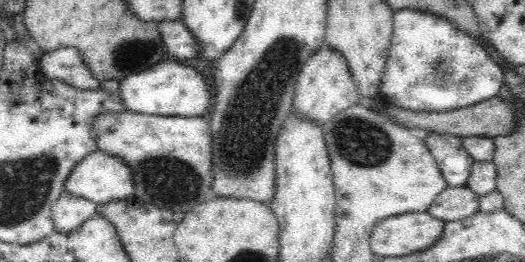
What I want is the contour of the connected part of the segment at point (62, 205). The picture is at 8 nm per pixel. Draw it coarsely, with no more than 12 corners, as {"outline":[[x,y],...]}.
{"outline":[[63,192],[53,230],[67,234],[96,214],[92,201]]}

